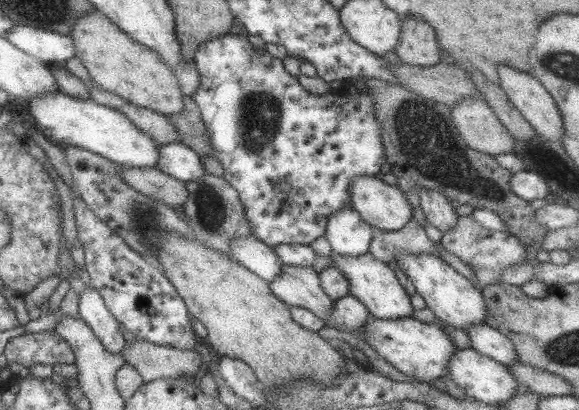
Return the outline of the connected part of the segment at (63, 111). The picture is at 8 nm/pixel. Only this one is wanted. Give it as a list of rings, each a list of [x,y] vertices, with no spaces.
[[[60,91],[28,99],[28,108],[37,130],[57,147],[79,147],[103,156],[116,166],[156,168],[157,145],[113,108],[102,106],[90,98],[79,99]]]

